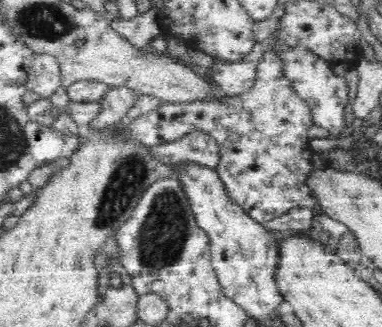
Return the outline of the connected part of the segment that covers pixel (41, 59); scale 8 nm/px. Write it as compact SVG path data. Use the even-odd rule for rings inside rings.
M35 56L28 70L26 89L39 93L42 99L50 99L59 87L63 87L61 68L53 56Z

